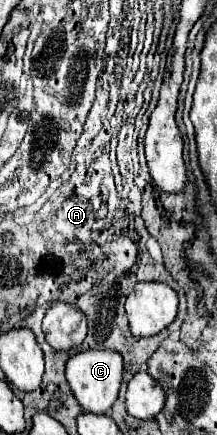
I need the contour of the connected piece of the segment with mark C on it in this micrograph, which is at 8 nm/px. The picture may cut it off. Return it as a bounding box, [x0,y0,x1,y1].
[66,351,122,415]

